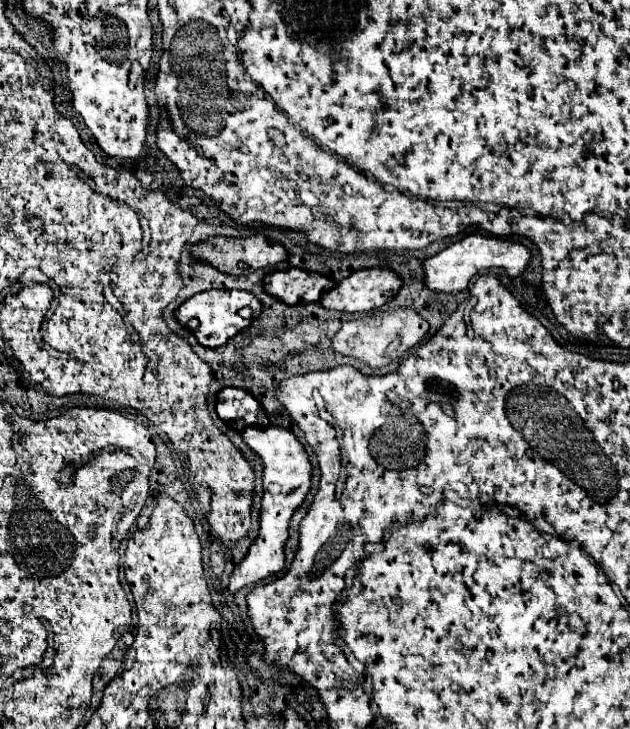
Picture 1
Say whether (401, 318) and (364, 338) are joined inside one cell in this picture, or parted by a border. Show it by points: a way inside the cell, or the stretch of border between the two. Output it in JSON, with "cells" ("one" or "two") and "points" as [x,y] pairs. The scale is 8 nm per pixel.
{"cells":"one","points":[[382,330]]}

